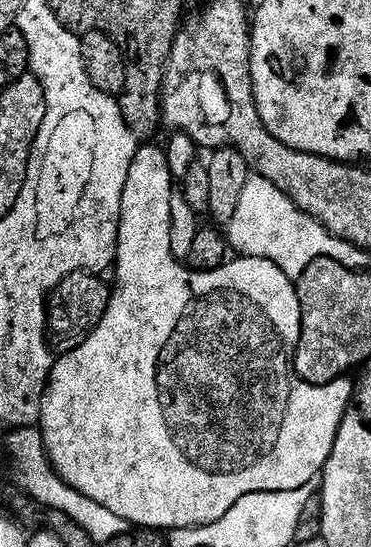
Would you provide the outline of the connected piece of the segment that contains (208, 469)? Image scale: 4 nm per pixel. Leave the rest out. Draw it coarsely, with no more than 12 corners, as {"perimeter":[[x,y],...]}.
{"perimeter":[[161,144],[106,314],[40,428],[131,526],[326,468],[355,382],[301,381],[298,287],[172,255]]}

